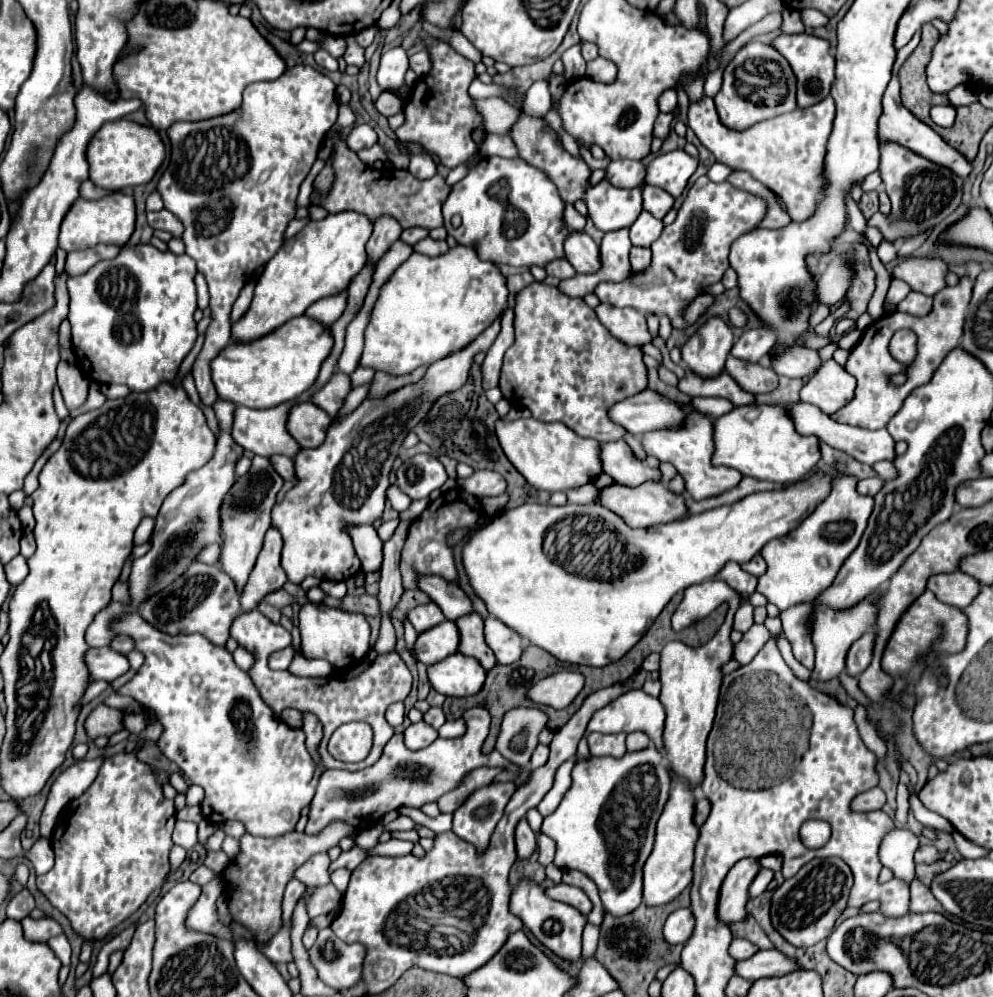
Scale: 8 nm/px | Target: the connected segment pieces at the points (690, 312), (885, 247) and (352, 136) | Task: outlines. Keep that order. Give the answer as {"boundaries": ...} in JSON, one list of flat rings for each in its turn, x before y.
{"boundaries":[[[701,294,701,298,693,298,693,302,689,302,687,306,685,306,685,312,683,312,683,318,685,318,685,322,689,322,689,324,693,324,693,322,697,322,697,318,705,312,705,308,709,308,713,304,713,296,709,296,709,294]],[[883,240,877,248,877,255,884,265,896,258,897,250,893,244,893,242]],[[369,124,355,126,355,128,351,128,349,134,347,134,347,146,349,146,353,152,359,152,359,150,363,150,363,148,371,148,375,142,377,142,377,134,375,134,375,130,373,130]]]}

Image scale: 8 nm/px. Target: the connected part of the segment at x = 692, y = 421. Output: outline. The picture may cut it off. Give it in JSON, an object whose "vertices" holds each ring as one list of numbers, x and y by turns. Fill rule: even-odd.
{"vertices":[[681,406,685,410,685,422,679,428,671,430,653,430,643,434,643,450,647,456,655,456,659,462,669,462,677,468,677,472,683,476,687,492,701,500,711,498,713,494,721,494,721,490,729,490,733,482,739,482,743,476,737,474,737,470,727,466,713,466,713,420,705,414,699,414,691,406]]}

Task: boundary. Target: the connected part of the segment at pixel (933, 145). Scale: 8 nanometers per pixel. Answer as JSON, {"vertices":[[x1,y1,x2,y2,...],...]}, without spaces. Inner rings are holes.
{"vertices":[[897,76,891,78,891,82,887,84,887,90,883,94,883,114,879,118,879,140,881,142,901,142,903,146,909,146,909,150,913,150,915,154,921,154,921,156,929,158,931,162,939,162,941,166,953,170,961,178,967,178,973,170,973,164,961,152,957,152,955,148,945,144,943,138,933,128,929,128,919,118,909,114,909,110,905,110,905,106,901,104,901,98,899,98,899,80,897,80]]}

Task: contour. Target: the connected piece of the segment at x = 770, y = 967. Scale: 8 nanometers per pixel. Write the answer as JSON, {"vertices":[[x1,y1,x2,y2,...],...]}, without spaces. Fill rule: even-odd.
{"vertices":[[759,950,753,958,741,960,735,964,735,974,745,980,759,980,759,978,771,978,771,976,783,976,793,972,797,966,791,958,781,954,779,950]]}

